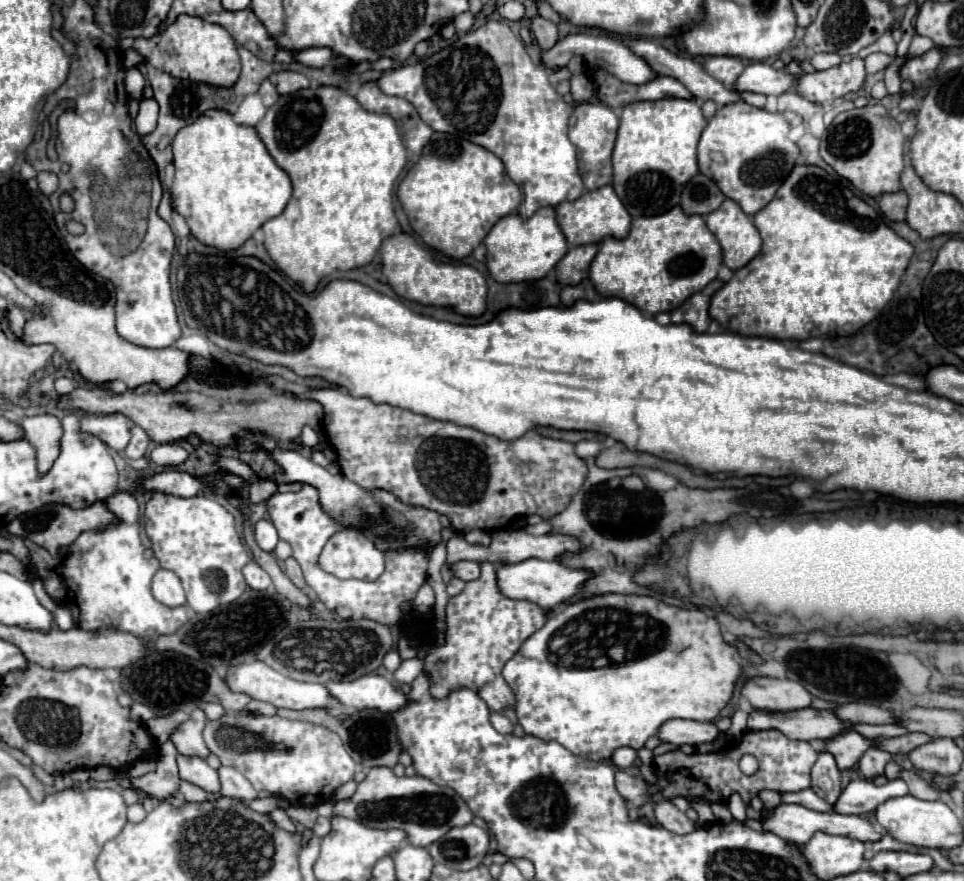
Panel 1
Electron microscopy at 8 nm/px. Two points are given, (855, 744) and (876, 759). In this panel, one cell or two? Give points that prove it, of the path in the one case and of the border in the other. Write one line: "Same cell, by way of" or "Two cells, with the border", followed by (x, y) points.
Two cells, with the border (856, 768), (858, 762), (860, 761), (860, 758), (862, 758), (862, 756), (868, 750), (870, 750), (870, 748), (876, 747)

